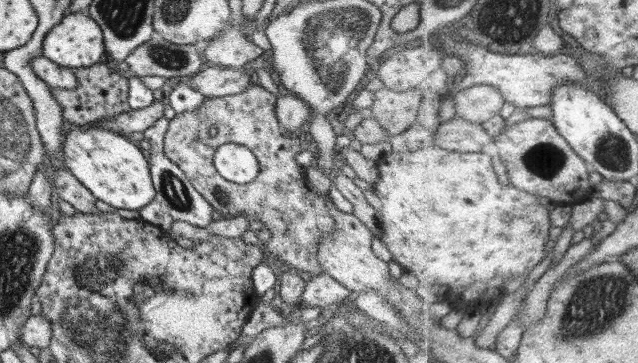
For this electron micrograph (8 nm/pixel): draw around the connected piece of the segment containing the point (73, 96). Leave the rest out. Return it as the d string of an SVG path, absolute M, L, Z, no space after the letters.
M95 63L88 67L73 70L76 87L72 89L48 88L54 102L61 106L63 120L74 126L92 124L113 117L114 115L130 110L127 100L128 82L115 70L107 68L104 64Z

